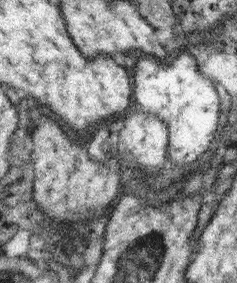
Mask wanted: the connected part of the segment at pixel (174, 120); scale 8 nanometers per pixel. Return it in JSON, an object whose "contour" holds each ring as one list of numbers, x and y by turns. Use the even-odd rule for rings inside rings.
{"contour":[[189,51,179,53,173,63,164,63,149,55,138,59,135,65,134,91,137,107,144,113,157,115,167,124,167,151,171,162,188,166,207,151,219,125,219,95,213,87,213,81,201,75]]}

